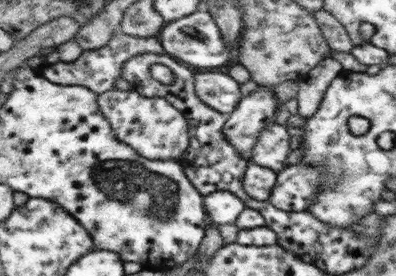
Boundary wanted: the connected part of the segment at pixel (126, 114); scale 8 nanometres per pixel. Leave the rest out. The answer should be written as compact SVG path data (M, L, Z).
M115 88L99 93L96 101L103 116L109 121L117 140L131 146L139 156L145 159L177 161L190 144L185 115L164 98L147 98L137 91L123 91Z

